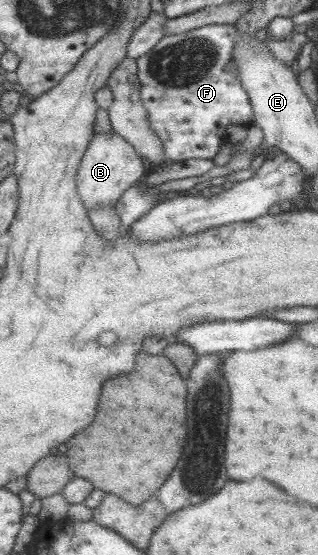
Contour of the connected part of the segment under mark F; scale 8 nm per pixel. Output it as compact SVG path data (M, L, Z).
M207 24L184 34L164 36L135 60L149 126L169 161L212 160L226 141L227 124L251 124L251 105L230 55L237 40L239 34L234 25Z

